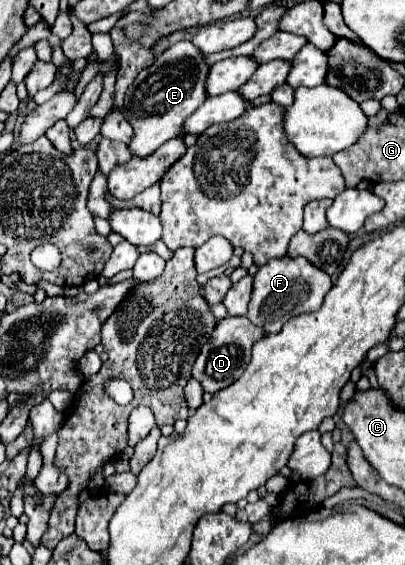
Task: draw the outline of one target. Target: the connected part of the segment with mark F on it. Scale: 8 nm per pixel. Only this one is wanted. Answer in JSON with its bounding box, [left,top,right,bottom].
[246,257,332,333]

